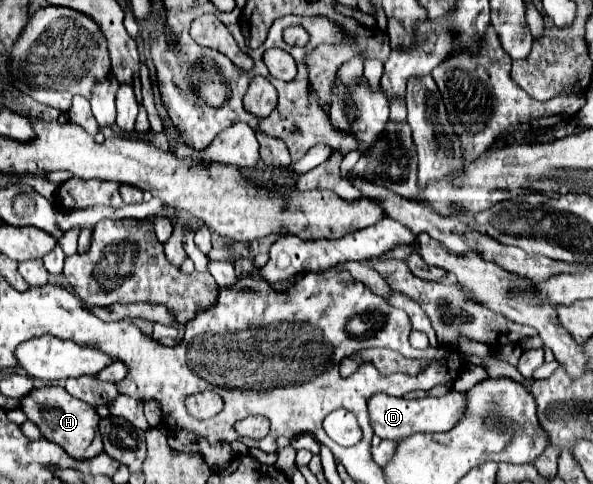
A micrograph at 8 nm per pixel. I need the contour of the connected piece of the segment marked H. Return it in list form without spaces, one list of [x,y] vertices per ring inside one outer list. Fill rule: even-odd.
[[[41,387],[33,389],[25,397],[19,399],[21,411],[27,415],[29,421],[33,421],[45,439],[59,443],[73,459],[89,459],[93,455],[99,455],[103,451],[101,447],[101,433],[99,433],[99,415],[93,407],[89,407],[85,401],[69,395],[63,387]]]

